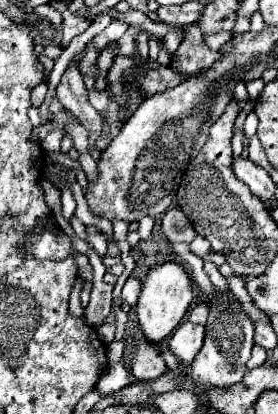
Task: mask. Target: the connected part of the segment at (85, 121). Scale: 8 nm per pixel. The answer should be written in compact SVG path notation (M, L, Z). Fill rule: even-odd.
M76 54L74 60L70 62L68 70L64 72L64 76L58 84L58 90L56 90L58 100L68 112L72 112L82 122L82 126L88 132L96 132L100 138L104 138L108 132L108 126L104 124L100 112L96 112L96 108L88 102L88 90L86 90L82 74L78 70L80 58L82 58L82 54Z

